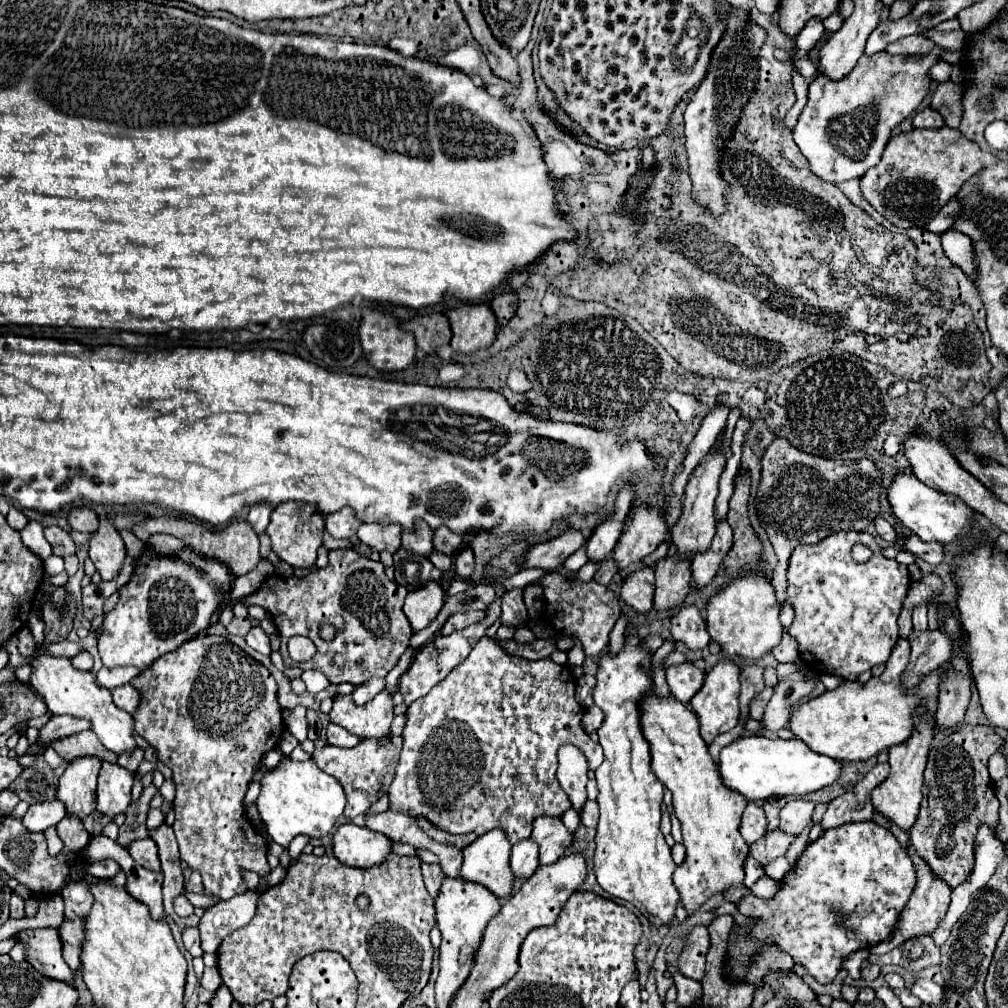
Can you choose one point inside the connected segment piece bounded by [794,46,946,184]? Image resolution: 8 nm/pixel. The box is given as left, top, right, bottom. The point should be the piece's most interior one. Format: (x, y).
(843, 129)

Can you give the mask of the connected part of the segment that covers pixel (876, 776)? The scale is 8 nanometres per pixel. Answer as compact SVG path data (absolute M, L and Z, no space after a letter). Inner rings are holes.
M876 764L854 788L854 800L848 802L848 792L834 798L828 804L826 814L822 816L822 830L828 828L838 828L842 824L848 822L864 822L864 820L872 820L874 810L870 804L870 792L872 788L876 788L880 782L884 782L890 774L890 764Z

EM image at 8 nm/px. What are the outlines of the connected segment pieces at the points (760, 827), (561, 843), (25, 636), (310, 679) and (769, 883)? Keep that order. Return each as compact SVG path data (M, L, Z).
M750 802L742 814L742 824L740 824L740 834L746 844L752 844L760 840L766 834L766 816L760 804Z
M540 816L534 820L534 830L530 840L536 842L540 852L540 864L558 862L572 842L572 834L564 828L560 818Z
M24 626L24 628L19 630L15 635L18 639L18 649L20 653L23 655L33 654L35 651L35 642L30 629Z
M306 670L306 672L302 674L302 680L304 680L308 692L312 692L312 694L318 694L318 692L322 692L324 688L330 686L328 678L326 678L320 670Z
M764 876L764 878L760 878L750 890L752 890L754 896L764 898L764 900L770 900L770 898L774 898L774 896L778 894L778 890L780 890L780 882L776 882L776 880Z

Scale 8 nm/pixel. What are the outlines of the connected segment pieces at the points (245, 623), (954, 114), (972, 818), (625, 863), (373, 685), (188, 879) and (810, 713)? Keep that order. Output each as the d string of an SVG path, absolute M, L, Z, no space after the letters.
M232 620L230 624L228 624L228 632L230 634L236 634L236 636L246 636L248 634L248 630L252 628L252 624L250 624L250 620Z
M948 80L938 86L932 98L932 108L944 116L946 126L956 128L962 122L962 96L964 96L962 84L954 84Z
M960 726L954 734L932 740L926 772L934 774L926 780L928 794L920 808L920 818L910 830L910 842L920 858L928 862L936 878L944 878L952 890L962 884L972 870L978 828L988 824L990 830L996 832L998 798L986 764L1002 742L990 726Z
M632 634L624 648L618 652L618 656L604 656L600 658L598 674L596 674L596 690L594 690L594 704L604 712L604 722L598 730L600 744L604 748L604 762L596 770L596 782L598 782L598 806L600 806L600 822L596 832L596 854L594 854L594 874L598 884L612 896L622 898L630 904L634 904L652 926L660 928L674 920L676 906L680 902L678 892L672 884L672 870L676 868L670 848L664 842L664 836L660 832L660 806L664 798L664 784L654 776L650 770L650 746L640 730L640 712L638 702L640 698L650 690L652 680L642 670L648 668L646 662L650 662L650 652L640 648L638 634Z
M372 678L368 680L366 684L358 686L354 692L352 692L352 698L358 706L362 706L364 702L370 702L380 690L384 690L384 678Z
M184 870L184 890L192 892L192 894L204 894L204 886L202 886L202 878L198 872L194 870Z
M900 638L894 646L890 660L886 662L886 670L878 678L870 678L866 684L844 680L836 690L826 690L822 696L804 702L790 718L790 730L796 738L806 742L814 752L826 754L830 758L838 758L844 762L866 760L876 756L882 750L890 750L906 742L914 734L916 710L924 708L920 718L934 718L938 706L940 682L944 680L946 666L938 666L932 674L924 676L912 690L900 688L900 676L908 666L910 658L910 642Z

